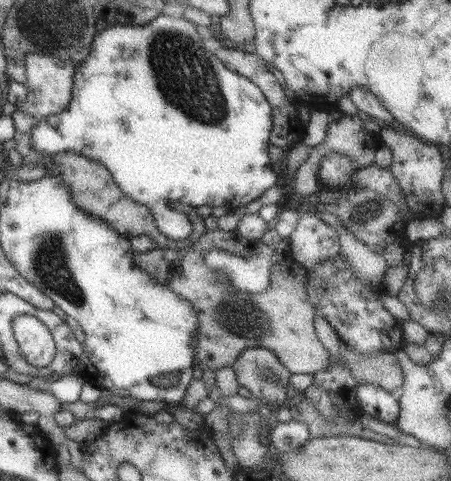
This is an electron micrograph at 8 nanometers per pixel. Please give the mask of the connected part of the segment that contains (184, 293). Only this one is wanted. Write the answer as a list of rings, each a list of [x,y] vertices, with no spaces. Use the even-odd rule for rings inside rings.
[[[209,230],[201,235],[196,242],[181,249],[158,249],[154,248],[145,252],[134,252],[134,264],[142,268],[148,276],[152,276],[158,284],[166,286],[168,290],[176,292],[180,298],[190,302],[196,320],[198,320],[198,335],[196,335],[196,347],[194,347],[193,364],[195,368],[216,369],[224,366],[231,366],[231,362],[248,347],[265,347],[271,350],[278,360],[294,374],[313,374],[318,370],[326,370],[332,359],[328,349],[318,341],[314,332],[314,307],[308,301],[306,295],[306,272],[307,270],[292,258],[276,262],[270,270],[270,286],[264,292],[250,294],[234,290],[224,272],[210,271],[204,264],[204,254],[212,249],[222,249],[240,256],[254,255],[256,251],[254,242],[239,236],[235,231]]]

